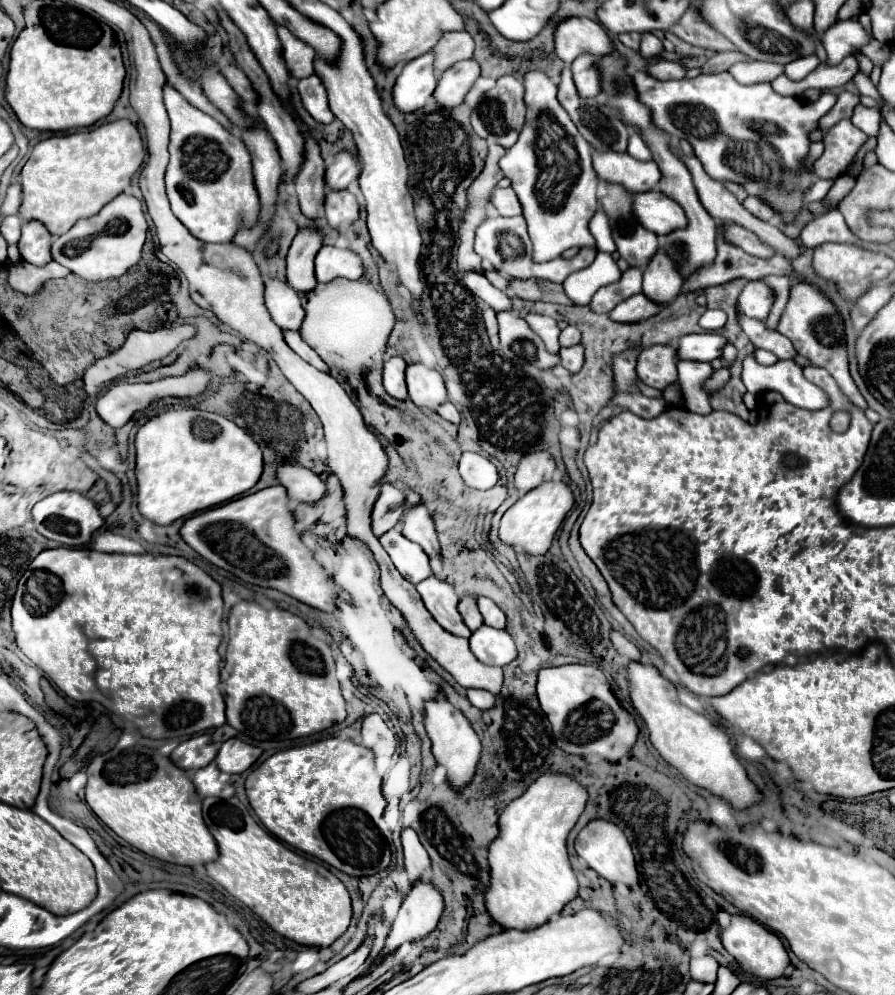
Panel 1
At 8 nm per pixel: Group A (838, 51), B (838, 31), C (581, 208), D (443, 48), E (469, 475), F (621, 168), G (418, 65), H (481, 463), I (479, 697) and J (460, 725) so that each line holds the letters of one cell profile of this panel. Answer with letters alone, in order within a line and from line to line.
A B
C
D
E H
F
G
I
J

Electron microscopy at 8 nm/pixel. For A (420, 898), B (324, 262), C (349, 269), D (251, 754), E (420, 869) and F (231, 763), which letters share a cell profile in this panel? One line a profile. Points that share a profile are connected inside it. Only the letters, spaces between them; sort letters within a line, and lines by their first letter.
A
B C
D F
E

